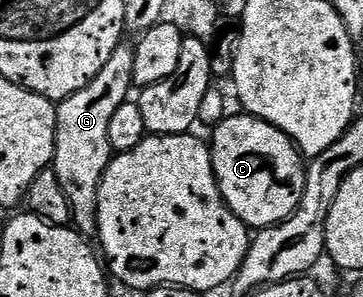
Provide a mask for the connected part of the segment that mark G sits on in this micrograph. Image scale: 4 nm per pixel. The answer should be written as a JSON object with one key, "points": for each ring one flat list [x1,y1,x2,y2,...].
{"points":[[120,42,99,73,84,88,77,90,77,94,58,101,55,109,57,134,53,171,61,182,61,190,65,190,65,198,69,198,74,227,87,238,94,237,99,230,99,187,113,155,109,122,117,106,128,103,130,96,127,95,133,92,134,62,134,47]]}

